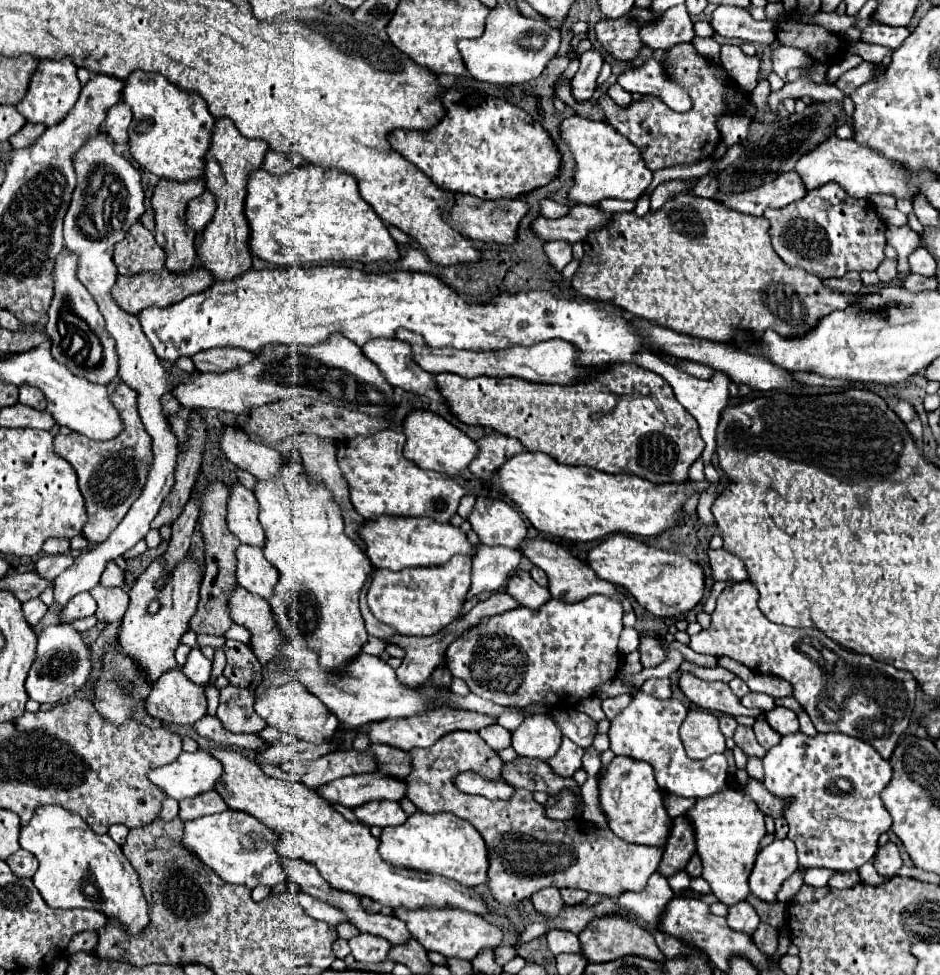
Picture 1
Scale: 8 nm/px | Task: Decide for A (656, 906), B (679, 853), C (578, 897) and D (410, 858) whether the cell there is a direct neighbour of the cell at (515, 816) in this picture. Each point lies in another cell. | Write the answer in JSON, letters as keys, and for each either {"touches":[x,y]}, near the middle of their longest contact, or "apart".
{"A":{"touches":[639,890]},"B":{"touches":[661,859]},"C":{"touches":[576,888]},"D":{"touches":[473,827]}}

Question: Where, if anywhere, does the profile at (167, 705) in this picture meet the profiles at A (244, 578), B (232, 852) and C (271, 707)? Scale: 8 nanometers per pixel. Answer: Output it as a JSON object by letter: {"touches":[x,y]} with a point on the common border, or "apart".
{"A":"apart","B":"apart","C":"apart"}

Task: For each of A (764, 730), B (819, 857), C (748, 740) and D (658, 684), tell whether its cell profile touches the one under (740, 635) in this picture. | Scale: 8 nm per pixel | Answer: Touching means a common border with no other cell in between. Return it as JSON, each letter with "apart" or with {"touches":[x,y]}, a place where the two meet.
{"A":"apart","B":{"touches":[859,739]},"C":"apart","D":"apart"}

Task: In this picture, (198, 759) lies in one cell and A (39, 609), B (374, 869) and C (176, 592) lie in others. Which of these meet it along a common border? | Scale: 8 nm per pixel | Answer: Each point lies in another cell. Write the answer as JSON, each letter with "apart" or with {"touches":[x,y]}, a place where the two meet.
{"A":"apart","B":{"touches":[219,763]},"C":"apart"}

